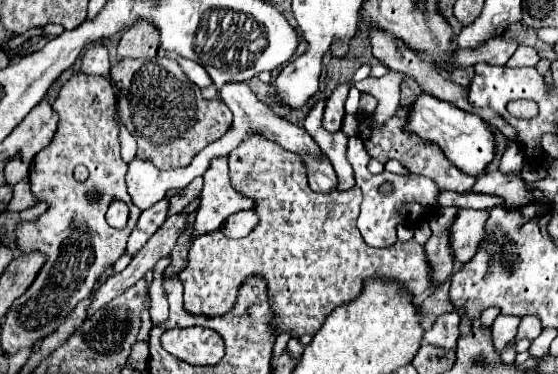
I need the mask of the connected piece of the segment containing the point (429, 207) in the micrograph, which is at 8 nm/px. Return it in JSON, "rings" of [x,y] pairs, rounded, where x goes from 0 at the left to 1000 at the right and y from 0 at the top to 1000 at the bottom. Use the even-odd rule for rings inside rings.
{"rings":[[[640,361],[625,366],[622,430],[629,436],[629,447],[636,457],[640,500],[647,500],[647,511],[651,511],[651,543],[647,543],[640,586],[640,610],[647,618],[658,655],[665,655],[665,660],[701,655],[704,644],[711,644],[711,602],[715,596],[747,602],[747,596],[776,580],[776,564],[787,553],[787,500],[769,473],[754,473],[754,468],[740,468],[740,463],[737,468],[708,468],[708,463],[694,463],[694,457],[686,457],[679,468],[661,463],[658,404]],[[686,484],[704,489],[704,516],[697,516],[694,527],[686,527],[679,516],[679,495]]]}

